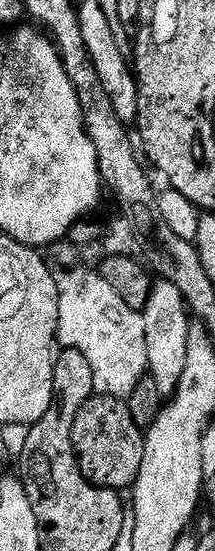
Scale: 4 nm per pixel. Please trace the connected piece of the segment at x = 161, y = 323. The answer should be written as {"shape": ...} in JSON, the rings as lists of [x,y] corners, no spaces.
{"shape":[[[159,280],[152,285],[151,295],[141,311],[145,324],[145,352],[147,368],[156,381],[163,396],[174,394],[181,380],[181,372],[185,370],[185,352],[189,338],[189,328],[193,325],[192,315],[187,309],[187,301],[173,284]]]}

